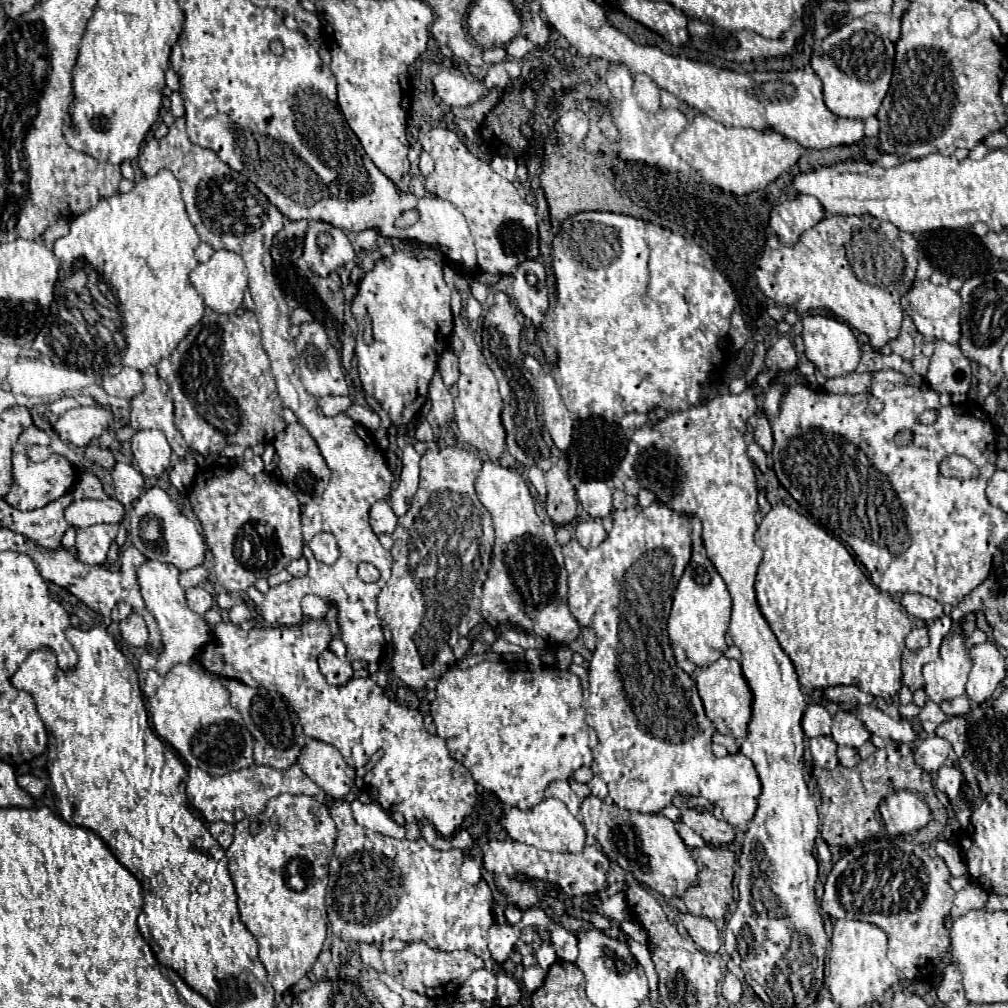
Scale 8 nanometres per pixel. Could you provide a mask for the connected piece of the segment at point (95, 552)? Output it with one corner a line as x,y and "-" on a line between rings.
91,525
77,529
77,557
87,565
101,565
107,559
111,541
117,537
117,525

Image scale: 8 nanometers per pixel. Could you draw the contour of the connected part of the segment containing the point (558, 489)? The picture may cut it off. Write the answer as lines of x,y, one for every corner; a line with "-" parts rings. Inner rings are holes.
551,467
545,473
547,481
547,515
555,525
569,523
577,513
577,497
573,483
561,473
559,467

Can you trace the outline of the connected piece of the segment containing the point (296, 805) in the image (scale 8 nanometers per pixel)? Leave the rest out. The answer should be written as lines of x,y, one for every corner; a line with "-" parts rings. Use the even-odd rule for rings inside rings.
277,795
267,801
263,813
235,823
235,839
225,855
229,859
229,873
237,891
237,907
241,921
259,943
259,959
277,993
289,991
307,971
311,971
325,943
325,889
335,837
337,831
329,809
307,795

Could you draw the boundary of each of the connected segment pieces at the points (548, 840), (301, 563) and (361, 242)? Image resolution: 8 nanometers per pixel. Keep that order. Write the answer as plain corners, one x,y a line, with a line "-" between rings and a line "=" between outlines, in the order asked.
545,799
529,811
521,811
517,807
509,809
503,817
503,827
513,841
533,845
543,851
561,851
561,853
579,853
585,845
585,829
583,825
567,811
565,803
559,799
=
301,557
301,559
295,559
289,563
287,571
293,575
293,577
303,577
307,573
307,559
=
365,229
365,231
359,231
357,237
355,237
355,243
361,247
361,249
373,249
375,245
375,239
377,239
377,231
375,229

